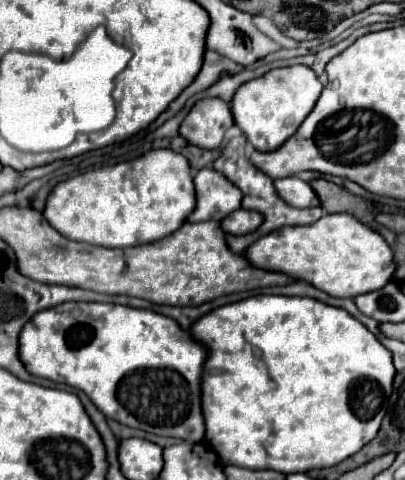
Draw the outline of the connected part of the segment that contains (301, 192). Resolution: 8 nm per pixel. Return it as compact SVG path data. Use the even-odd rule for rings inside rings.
M296 176L282 178L282 180L274 180L274 186L276 186L276 192L278 192L290 206L296 206L296 208L320 206L318 194L314 194L314 188L312 188L308 182L296 178Z

